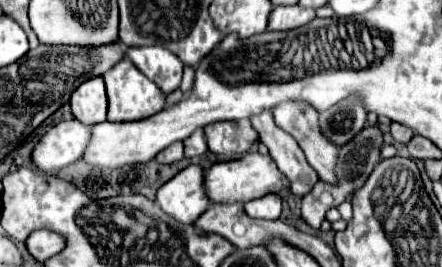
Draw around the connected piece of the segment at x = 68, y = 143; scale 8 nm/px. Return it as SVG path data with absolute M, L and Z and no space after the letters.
M65 120L55 124L33 148L31 162L43 174L55 174L61 168L77 162L83 156L91 136L91 126L79 120Z

